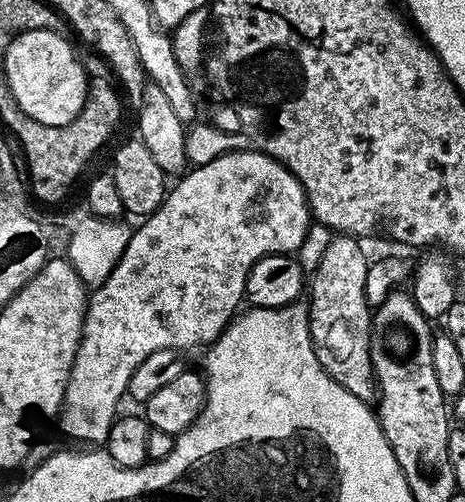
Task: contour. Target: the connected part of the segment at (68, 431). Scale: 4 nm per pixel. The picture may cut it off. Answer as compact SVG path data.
M242 149L239 153L234 153L235 151L224 151L219 155L219 157L213 157L208 163L204 163L203 165L195 165L193 168L189 170L181 178L182 182L179 183L178 186L171 188L169 192L167 192L165 199L162 201L162 206L158 208L157 211L151 213L149 217L145 218L141 222L142 225L138 230L133 230L130 233L130 241L126 245L126 250L120 255L120 259L116 263L116 267L106 278L104 279L104 283L102 285L97 286L89 294L87 303L86 303L86 318L84 319L84 323L82 324L82 338L80 339L80 343L78 344L78 350L76 351L76 359L72 363L72 371L70 372L70 378L68 379L68 383L66 384L66 394L62 399L62 408L60 410L60 422L62 421L62 433L66 437L71 437L74 441L98 441L98 443L105 442L106 436L109 434L110 425L113 424L116 414L119 412L118 404L122 401L122 396L125 398L127 396L130 380L132 379L132 371L136 371L136 367L140 367L140 363L144 363L144 359L148 359L148 355L152 355L152 351L156 351L157 349L176 349L179 351L187 351L186 349L190 349L193 345L202 345L201 347L209 346L216 338L218 334L222 332L223 329L226 328L228 322L235 316L236 310L239 308L238 300L241 302L243 300L245 291L246 291L246 275L250 268L252 268L260 258L267 257L268 255L272 255L273 253L284 253L287 255L293 254L295 251L301 249L302 241L306 237L306 230L310 228L312 224L312 214L306 203L306 196L302 192L301 185L297 180L295 180L294 176L289 173L288 170L285 169L282 164L278 161L274 160L274 158L269 157L267 153L261 151L253 151L254 153L249 153L248 150Z

